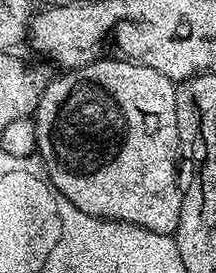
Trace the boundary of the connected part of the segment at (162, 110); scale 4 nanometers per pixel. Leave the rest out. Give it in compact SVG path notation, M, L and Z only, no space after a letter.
M122 59L97 61L74 70L64 81L52 80L41 95L33 120L42 164L59 196L105 221L123 221L154 233L174 234L183 198L179 188L181 146L177 135L176 88L176 82L161 75L161 71Z

